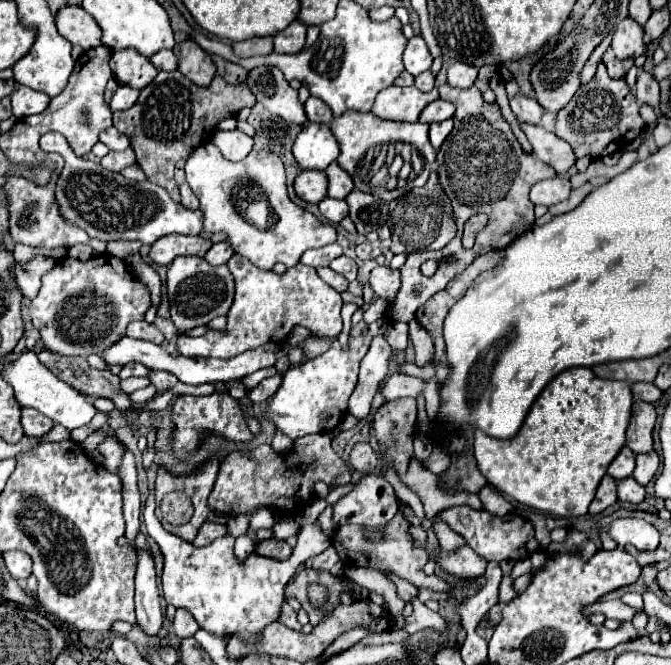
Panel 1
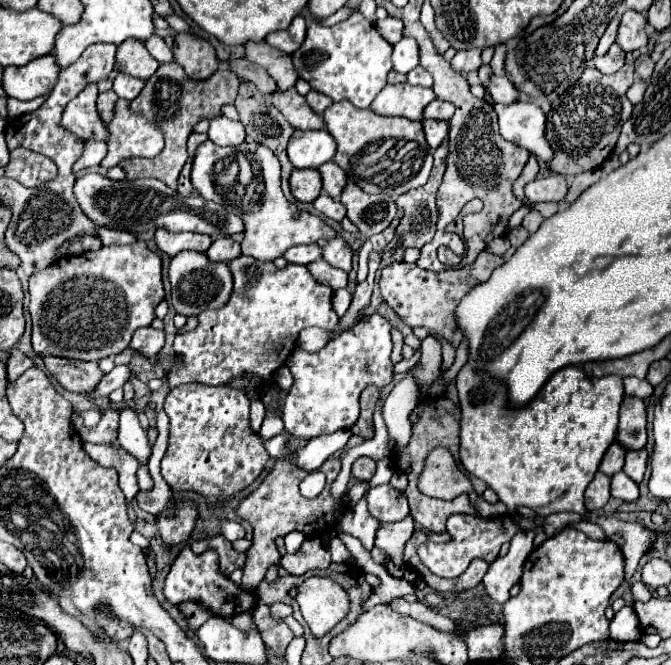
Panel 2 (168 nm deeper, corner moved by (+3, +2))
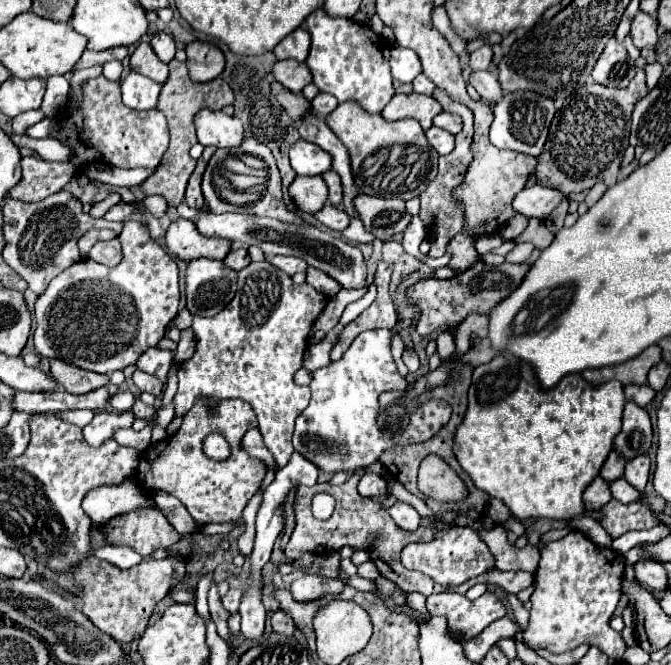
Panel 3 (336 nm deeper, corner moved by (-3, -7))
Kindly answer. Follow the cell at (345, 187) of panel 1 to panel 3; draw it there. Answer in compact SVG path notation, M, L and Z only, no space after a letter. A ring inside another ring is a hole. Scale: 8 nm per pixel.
M328 170L328 172L322 174L322 178L324 178L324 182L328 184L328 190L330 190L328 200L334 206L338 206L342 202L342 180L340 180L340 176L334 170Z

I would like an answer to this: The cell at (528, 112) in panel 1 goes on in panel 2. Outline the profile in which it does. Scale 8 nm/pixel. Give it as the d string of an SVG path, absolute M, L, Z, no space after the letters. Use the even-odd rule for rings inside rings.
M492 75L490 85L488 85L488 93L492 95L494 103L512 103L518 99L518 91L516 91L516 87L512 87L512 83L506 75L502 75L502 77Z

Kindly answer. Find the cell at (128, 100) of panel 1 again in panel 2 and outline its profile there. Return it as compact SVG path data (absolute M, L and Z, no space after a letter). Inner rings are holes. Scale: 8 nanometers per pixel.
M118 73L116 79L114 79L114 93L122 99L136 99L140 95L140 91L144 89L146 81L144 79L136 79L132 75L124 75L124 73Z

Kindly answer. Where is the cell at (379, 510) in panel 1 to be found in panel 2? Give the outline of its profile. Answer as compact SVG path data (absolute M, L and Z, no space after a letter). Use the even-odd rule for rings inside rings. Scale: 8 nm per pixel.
M390 485L374 487L368 493L368 507L378 521L402 521L410 515L406 495Z

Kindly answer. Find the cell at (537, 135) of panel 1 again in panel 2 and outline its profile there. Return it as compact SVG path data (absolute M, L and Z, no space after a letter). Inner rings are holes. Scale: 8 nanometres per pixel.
M520 97L516 103L510 105L494 103L494 111L498 115L498 129L504 139L526 147L542 161L552 159L552 149L544 137L546 117L536 103Z

